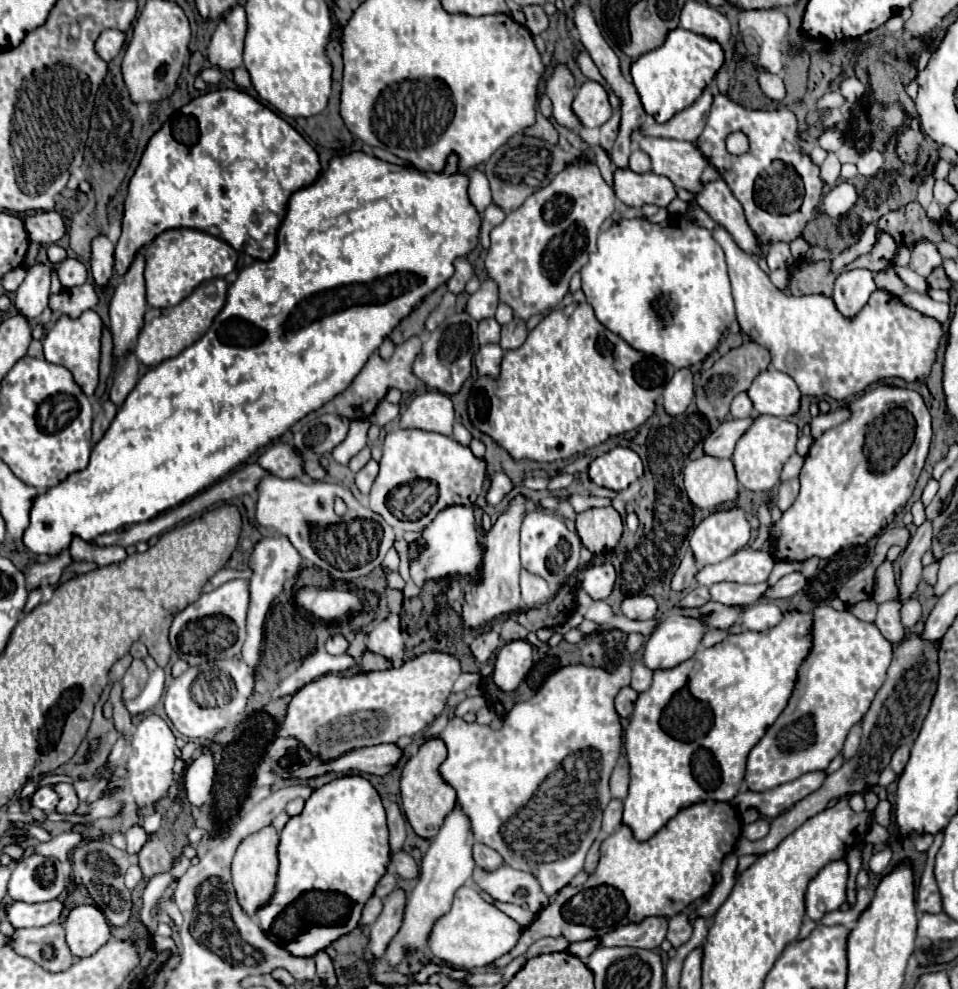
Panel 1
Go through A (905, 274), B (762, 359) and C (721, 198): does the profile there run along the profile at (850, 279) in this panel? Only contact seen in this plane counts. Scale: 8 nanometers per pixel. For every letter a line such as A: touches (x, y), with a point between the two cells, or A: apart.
A: apart
B: apart
C: apart

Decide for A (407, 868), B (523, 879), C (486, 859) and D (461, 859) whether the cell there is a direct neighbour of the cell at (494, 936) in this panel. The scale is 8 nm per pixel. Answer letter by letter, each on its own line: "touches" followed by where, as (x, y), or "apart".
A: apart
B: touches (480, 892)
C: apart
D: touches (445, 912)

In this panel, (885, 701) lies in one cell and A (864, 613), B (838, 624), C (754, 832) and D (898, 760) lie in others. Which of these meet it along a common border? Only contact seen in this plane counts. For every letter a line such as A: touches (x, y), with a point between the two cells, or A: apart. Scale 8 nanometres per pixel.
A: apart
B: touches (880, 687)
C: touches (761, 838)
D: touches (896, 748)

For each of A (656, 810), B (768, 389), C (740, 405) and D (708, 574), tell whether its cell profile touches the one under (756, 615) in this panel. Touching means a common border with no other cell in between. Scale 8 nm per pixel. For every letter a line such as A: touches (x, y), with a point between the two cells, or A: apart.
A: touches (765, 630)
B: apart
C: apart
D: apart

